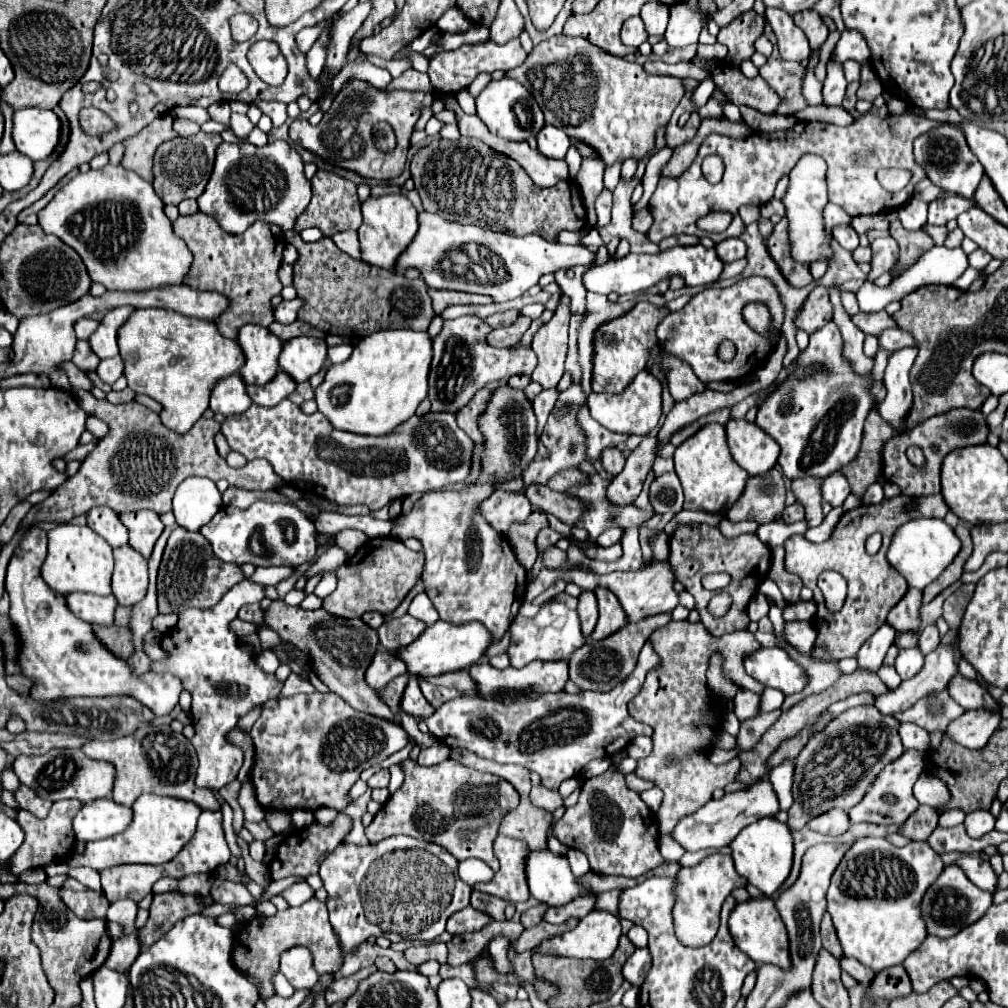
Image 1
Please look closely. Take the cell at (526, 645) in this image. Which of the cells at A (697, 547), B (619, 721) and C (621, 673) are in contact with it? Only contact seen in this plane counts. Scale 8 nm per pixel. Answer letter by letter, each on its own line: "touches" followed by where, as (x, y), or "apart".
A: apart
B: apart
C: touches (577, 648)

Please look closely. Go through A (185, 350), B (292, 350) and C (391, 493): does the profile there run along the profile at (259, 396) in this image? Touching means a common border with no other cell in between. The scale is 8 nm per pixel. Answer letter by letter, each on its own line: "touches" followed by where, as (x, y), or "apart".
A: apart
B: touches (287, 374)
C: touches (270, 406)

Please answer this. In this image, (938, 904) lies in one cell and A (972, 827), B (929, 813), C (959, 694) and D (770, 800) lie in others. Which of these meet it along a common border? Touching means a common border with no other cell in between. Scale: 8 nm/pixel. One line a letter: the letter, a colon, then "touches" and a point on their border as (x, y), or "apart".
A: apart
B: apart
C: apart
D: apart

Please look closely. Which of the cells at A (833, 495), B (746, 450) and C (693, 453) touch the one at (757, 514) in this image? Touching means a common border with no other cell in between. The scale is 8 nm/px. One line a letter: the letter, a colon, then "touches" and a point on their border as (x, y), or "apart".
A: apart
B: touches (763, 473)
C: touches (740, 495)

